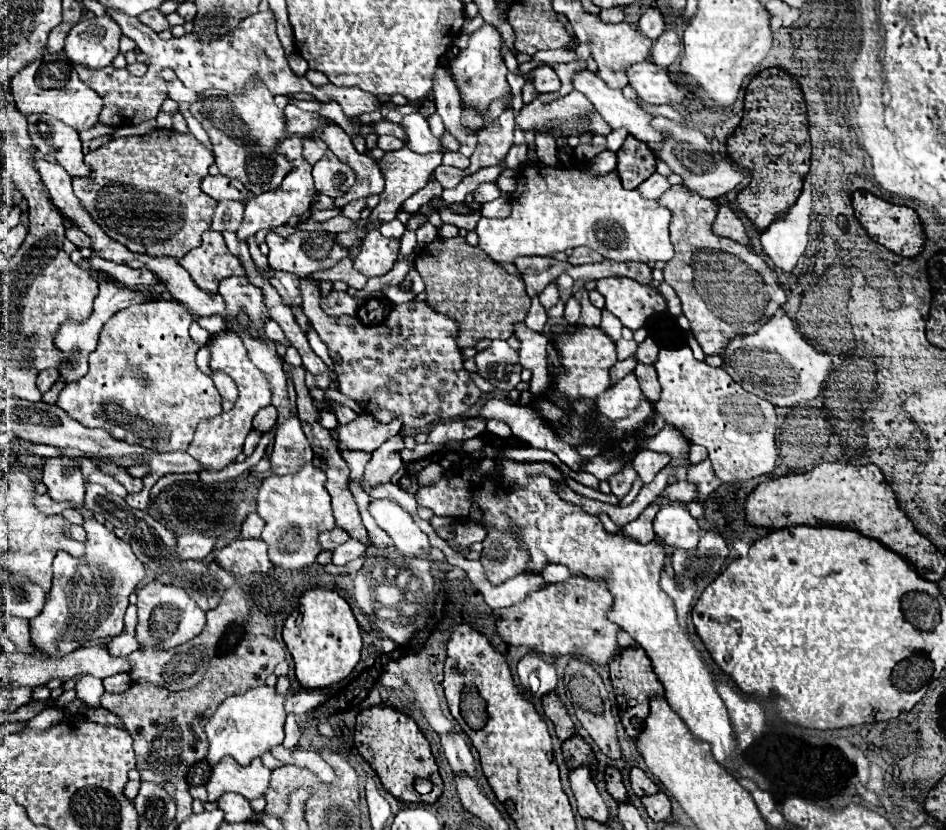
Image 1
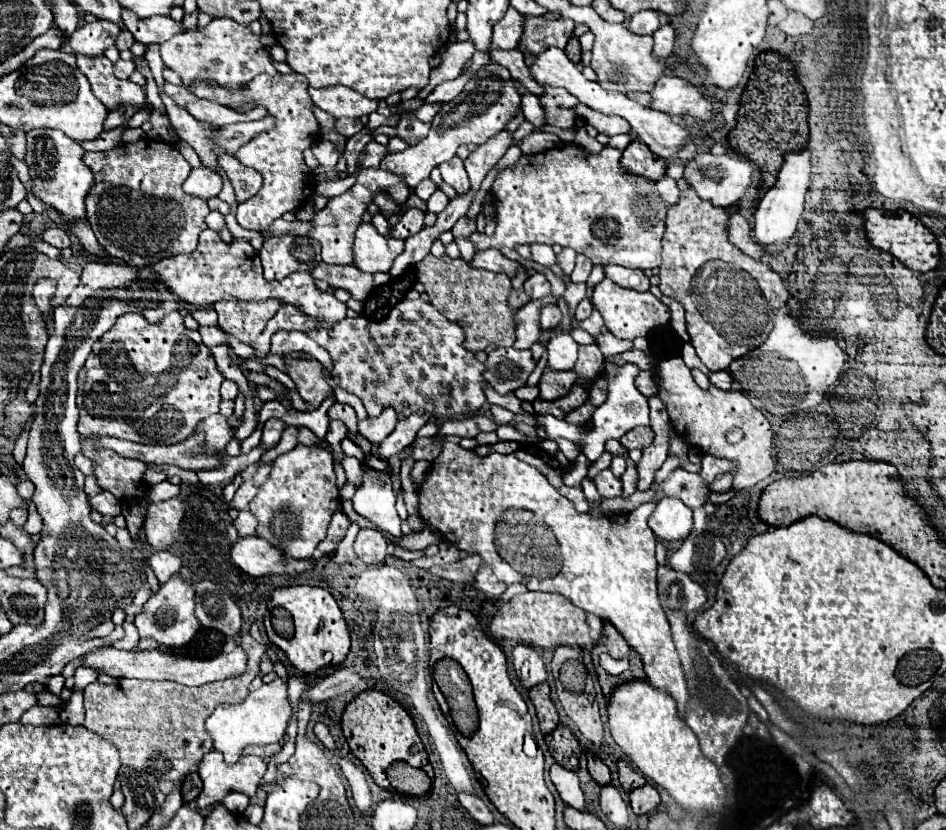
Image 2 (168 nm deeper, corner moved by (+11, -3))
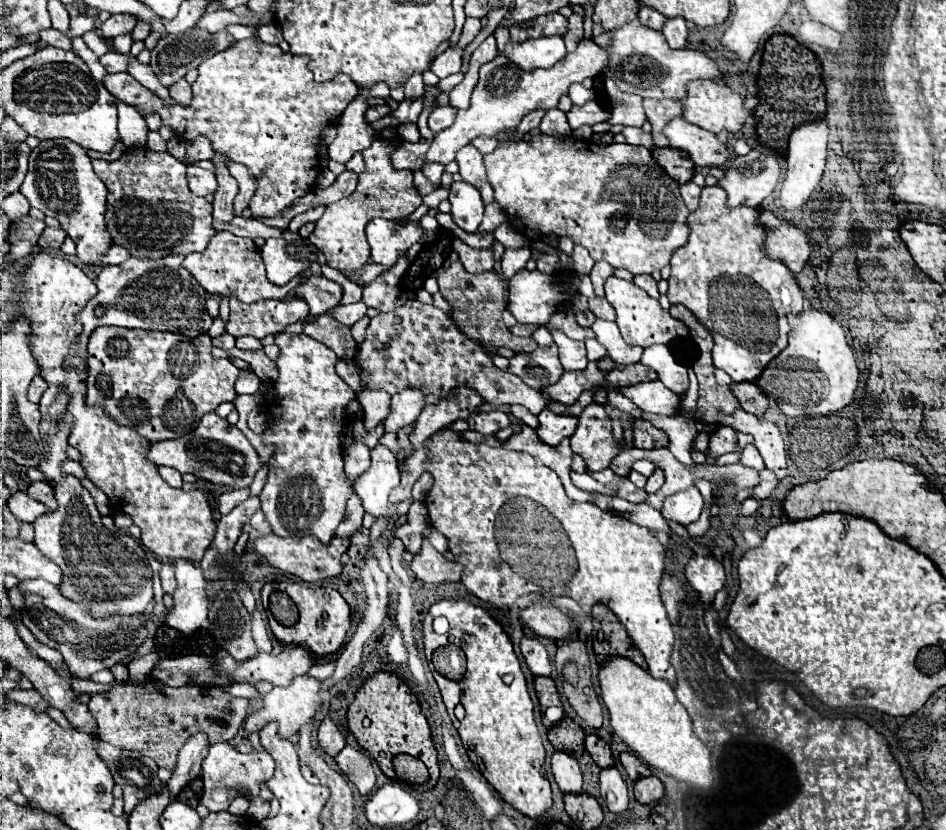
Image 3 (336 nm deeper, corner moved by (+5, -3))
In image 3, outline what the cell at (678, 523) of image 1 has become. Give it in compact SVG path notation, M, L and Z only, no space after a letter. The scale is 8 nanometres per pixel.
M691 487L687 491L667 497L665 505L661 509L661 515L667 521L675 521L679 525L689 525L699 519L701 509L703 509L703 497L697 487Z

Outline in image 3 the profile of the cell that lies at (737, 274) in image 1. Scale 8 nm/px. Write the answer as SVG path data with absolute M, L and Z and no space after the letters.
M703 187L697 211L689 213L689 243L679 247L671 255L671 277L667 297L671 303L683 303L701 325L705 325L713 339L713 365L723 369L733 381L755 381L761 369L781 353L787 345L787 335L791 331L787 323L789 313L801 313L803 293L793 277L793 273L777 259L769 259L761 251L765 239L763 227L757 223L759 211L747 205L735 209L725 207L727 193L721 187Z

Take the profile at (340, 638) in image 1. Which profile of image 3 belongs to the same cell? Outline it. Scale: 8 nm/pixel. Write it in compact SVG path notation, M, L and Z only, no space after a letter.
M287 583L285 593L293 599L293 603L299 609L299 621L293 627L277 627L275 625L275 637L285 643L285 645L301 645L307 647L313 655L317 657L327 657L333 655L341 649L345 643L347 631L351 627L351 615L349 615L349 605L345 599L339 595L339 591L331 587L307 587L299 583Z

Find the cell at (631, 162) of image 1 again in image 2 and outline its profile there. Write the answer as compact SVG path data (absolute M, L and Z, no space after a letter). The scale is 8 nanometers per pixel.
M633 141L623 151L623 167L627 171L635 171L637 175L643 175L647 179L663 179L667 171L667 161L653 155L649 147L641 141Z

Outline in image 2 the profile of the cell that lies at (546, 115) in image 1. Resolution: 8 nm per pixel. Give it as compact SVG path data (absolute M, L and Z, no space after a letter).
M579 105L579 107L577 107L577 115L583 117L589 125L593 125L599 133L605 133L605 135L609 135L609 137L631 131L631 127L629 127L629 123L627 123L625 119L621 119L621 117L617 117L617 115L597 113L597 111L589 109L587 105Z

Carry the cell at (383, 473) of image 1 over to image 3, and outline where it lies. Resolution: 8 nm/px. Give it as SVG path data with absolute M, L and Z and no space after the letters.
M459 387L455 391L455 399L449 399L449 401L443 399L437 405L423 407L421 415L417 417L417 421L413 423L411 433L409 433L411 445L421 447L439 429L451 425L457 419L467 419L473 411L477 411L477 407L481 403L483 403L483 399L477 397L477 393L473 389Z

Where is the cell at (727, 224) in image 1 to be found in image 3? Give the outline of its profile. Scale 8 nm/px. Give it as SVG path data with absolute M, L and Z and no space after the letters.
M761 211L759 223L765 227L767 233L763 251L771 259L783 261L793 273L801 271L811 253L805 233L799 231L793 223L777 219L771 211Z

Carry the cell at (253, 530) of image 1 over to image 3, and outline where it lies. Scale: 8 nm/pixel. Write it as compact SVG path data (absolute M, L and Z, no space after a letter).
M257 511L257 513L251 517L249 525L251 525L255 531L259 531L261 535L269 535L269 533L271 533L271 527L269 527L269 523L265 521L265 517L263 517L261 511Z

